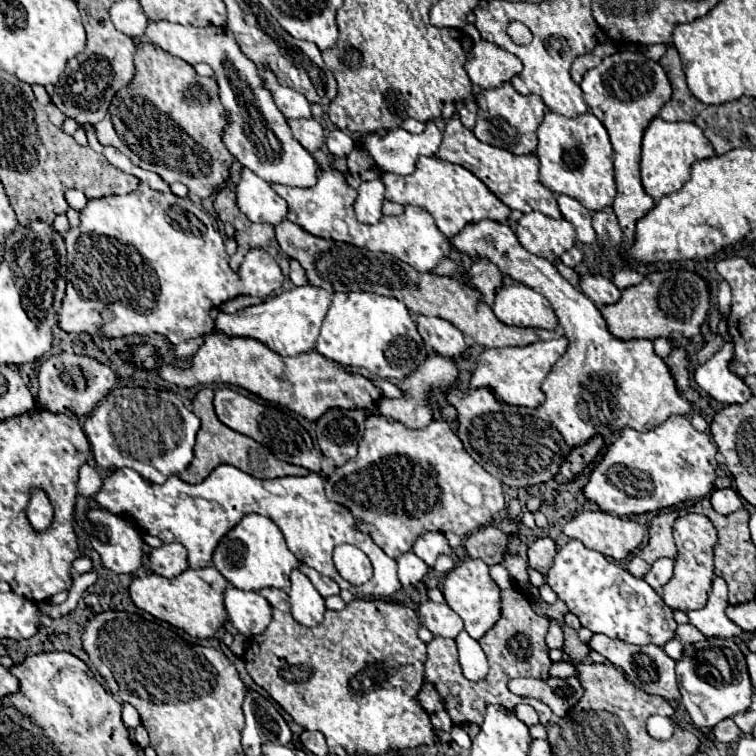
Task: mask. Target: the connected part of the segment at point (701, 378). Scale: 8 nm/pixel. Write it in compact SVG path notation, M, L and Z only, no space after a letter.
M725 343L707 363L695 367L693 379L715 401L725 405L733 403L743 405L751 397L751 391L743 379L739 379L727 369L731 357L733 357L733 347Z

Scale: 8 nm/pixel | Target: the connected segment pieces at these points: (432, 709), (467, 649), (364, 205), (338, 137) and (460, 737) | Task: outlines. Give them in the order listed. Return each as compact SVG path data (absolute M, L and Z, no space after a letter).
M427 681L423 683L423 689L419 691L419 703L423 705L423 709L427 709L429 714L436 713L444 709L443 700L433 685L427 685Z
M461 631L459 637L455 637L455 643L459 649L459 663L463 667L465 677L483 679L487 673L487 657L479 647L479 643L471 639L465 631Z
M381 179L363 181L359 185L359 197L355 201L355 215L361 223L377 223L381 219L381 203L383 203L383 183Z
M333 129L329 135L327 135L327 147L329 147L329 153L331 155L335 155L335 157L345 157L345 155L349 155L351 151L353 151L353 147L355 147L355 141L347 135L347 133L343 133L341 129Z
M453 727L451 729L451 737L453 737L453 741L459 747L463 747L463 749L469 749L471 747L471 739L469 739L469 735L467 735L467 731L463 727Z

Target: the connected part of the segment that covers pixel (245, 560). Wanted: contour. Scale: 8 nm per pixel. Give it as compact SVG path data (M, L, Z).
M247 513L215 547L213 565L237 589L259 591L263 587L277 587L289 591L289 573L299 567L299 561L287 549L283 533L269 517Z

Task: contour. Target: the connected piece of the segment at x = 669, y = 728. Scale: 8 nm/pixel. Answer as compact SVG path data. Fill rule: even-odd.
M653 715L647 719L647 731L655 739L669 739L673 735L673 723L667 717Z

